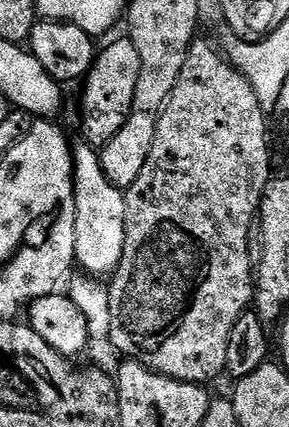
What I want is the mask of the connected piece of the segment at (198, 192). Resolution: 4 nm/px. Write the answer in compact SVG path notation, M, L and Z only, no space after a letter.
M203 38L195 39L193 43L191 43L190 50L187 52L185 66L181 66L181 74L177 78L177 86L173 86L173 90L167 99L167 105L165 105L163 113L159 116L157 134L153 134L153 146L149 150L149 158L145 158L145 166L141 166L141 174L137 174L137 182L133 182L133 186L126 189L125 192L125 242L121 250L121 262L115 267L115 271L109 280L109 287L107 288L107 293L109 294L109 314L111 315L111 321L109 322L109 330L111 331L109 344L112 344L112 346L120 352L120 357L136 360L138 364L146 366L150 372L156 372L157 374L168 376L173 380L180 380L186 384L206 385L208 383L207 380L213 379L218 372L222 373L224 369L226 369L227 355L229 354L229 338L233 334L233 326L237 322L237 318L241 318L244 312L252 307L255 299L253 256L251 260L251 252L247 249L247 239L250 238L251 232L253 236L253 221L256 219L265 186L268 180L272 179L273 176L273 172L271 172L271 148L267 145L267 120L263 116L266 116L265 110L261 106L261 102L257 102L257 94L253 94L253 86L249 86L249 82L231 65L231 61L227 59L226 55L224 55L220 49L219 52L215 49L213 41L203 40Z

